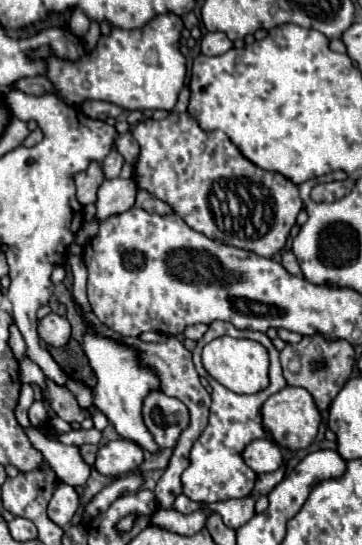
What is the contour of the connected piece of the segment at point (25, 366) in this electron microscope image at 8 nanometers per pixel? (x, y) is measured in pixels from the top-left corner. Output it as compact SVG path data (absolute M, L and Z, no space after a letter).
M24 358L24 360L20 362L20 378L22 378L22 382L26 382L26 384L38 384L38 386L44 390L44 380L46 380L46 376L42 374L42 370L40 370L38 364L30 362L30 358Z

